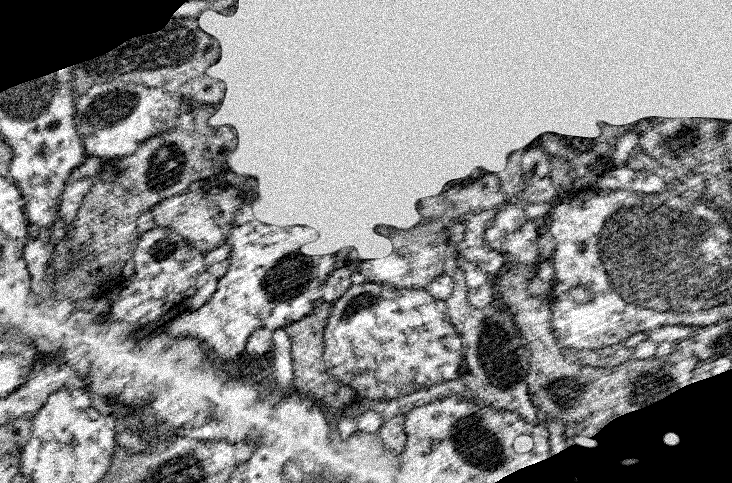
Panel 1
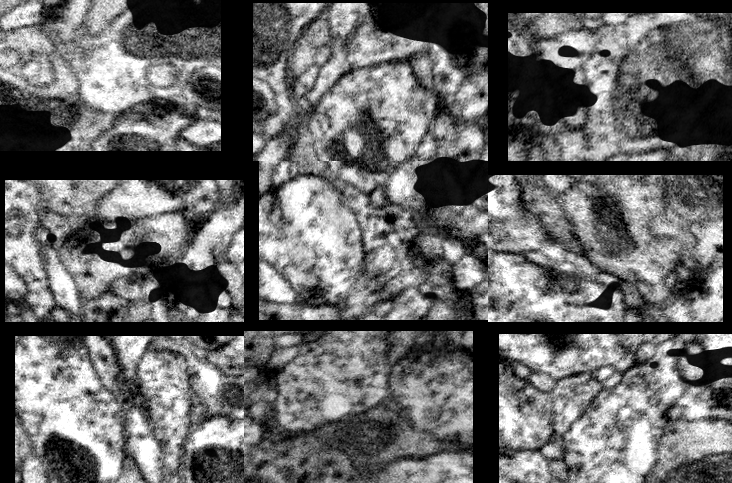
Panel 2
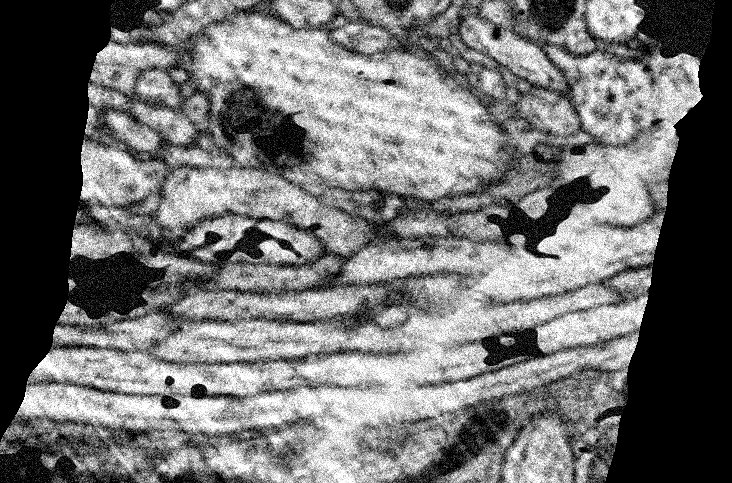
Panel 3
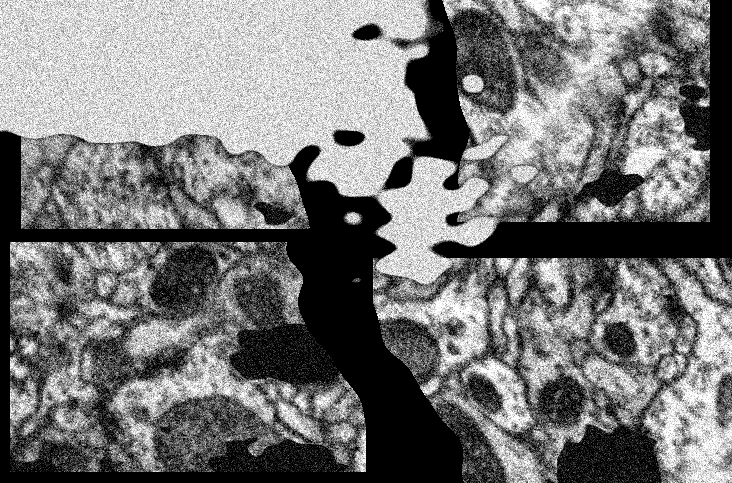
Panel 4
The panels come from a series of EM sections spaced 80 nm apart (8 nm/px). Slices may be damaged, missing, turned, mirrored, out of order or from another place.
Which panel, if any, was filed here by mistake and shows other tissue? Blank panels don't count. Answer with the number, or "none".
3

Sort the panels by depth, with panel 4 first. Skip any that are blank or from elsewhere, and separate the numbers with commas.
4, 1, 2

